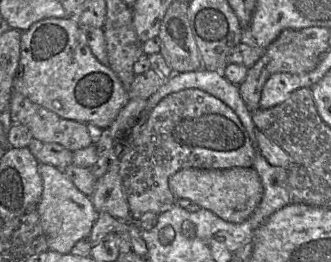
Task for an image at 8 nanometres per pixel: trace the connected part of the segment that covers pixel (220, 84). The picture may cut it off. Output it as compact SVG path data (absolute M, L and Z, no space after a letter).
M200 68L191 72L173 74L147 100L146 112L150 112L166 96L185 89L203 90L229 106L247 130L254 150L260 150L252 111L243 101L238 86L229 82L220 71Z

